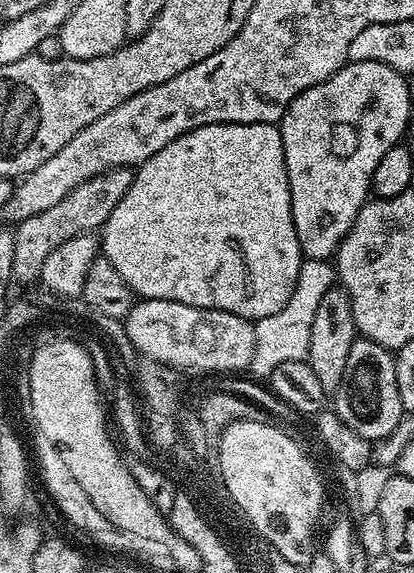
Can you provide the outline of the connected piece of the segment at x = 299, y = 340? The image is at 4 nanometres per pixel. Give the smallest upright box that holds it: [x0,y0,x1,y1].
[250,259,334,377]

